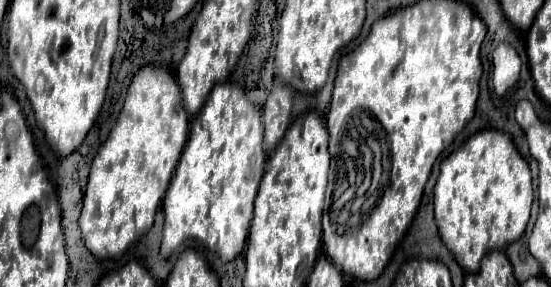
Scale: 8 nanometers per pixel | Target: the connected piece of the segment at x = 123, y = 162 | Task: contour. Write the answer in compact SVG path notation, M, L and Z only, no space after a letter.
M165 66L139 70L129 86L117 126L91 162L79 226L83 242L95 258L121 258L133 242L151 230L155 212L187 142L187 132L189 120L181 106L175 78Z

